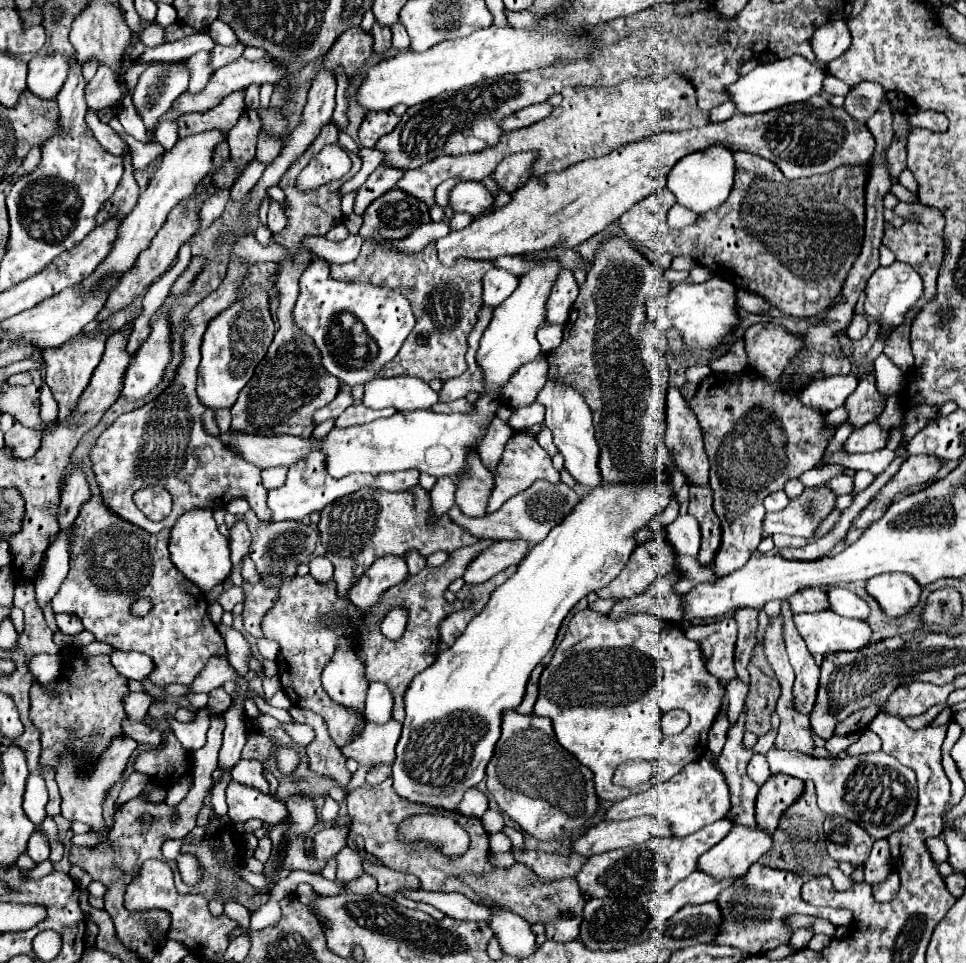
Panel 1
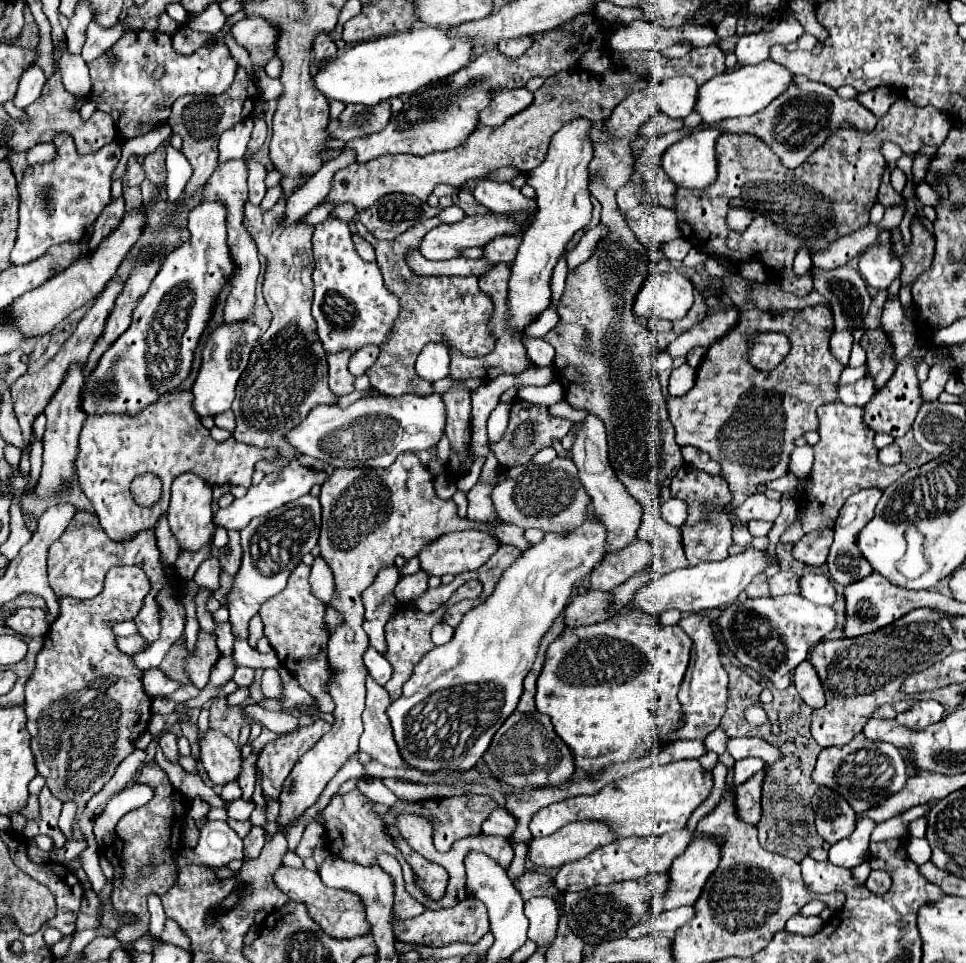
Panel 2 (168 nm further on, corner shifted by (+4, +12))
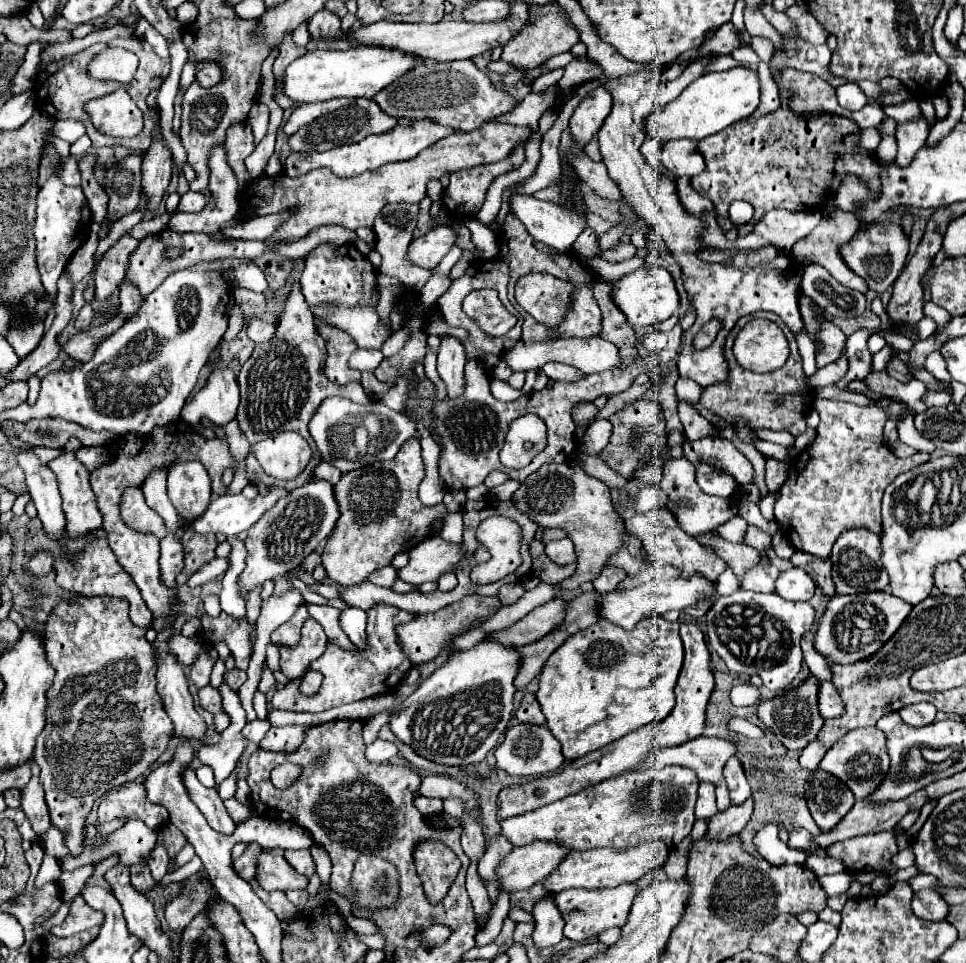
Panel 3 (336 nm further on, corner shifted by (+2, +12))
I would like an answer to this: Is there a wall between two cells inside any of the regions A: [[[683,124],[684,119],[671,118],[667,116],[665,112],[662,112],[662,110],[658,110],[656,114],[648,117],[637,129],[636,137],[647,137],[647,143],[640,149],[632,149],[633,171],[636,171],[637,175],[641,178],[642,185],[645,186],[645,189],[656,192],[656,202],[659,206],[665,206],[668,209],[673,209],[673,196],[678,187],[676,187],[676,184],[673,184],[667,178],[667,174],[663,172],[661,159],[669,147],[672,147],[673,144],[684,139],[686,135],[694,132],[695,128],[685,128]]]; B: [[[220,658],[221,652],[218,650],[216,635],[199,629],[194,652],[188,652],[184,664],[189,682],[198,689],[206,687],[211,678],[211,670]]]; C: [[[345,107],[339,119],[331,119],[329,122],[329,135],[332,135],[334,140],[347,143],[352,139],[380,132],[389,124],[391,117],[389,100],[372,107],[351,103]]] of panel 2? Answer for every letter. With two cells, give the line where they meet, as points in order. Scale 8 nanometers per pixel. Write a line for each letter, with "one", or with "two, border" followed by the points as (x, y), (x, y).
A: two, border (682, 127), (661, 134), (652, 134), (647, 137)
B: one
C: one

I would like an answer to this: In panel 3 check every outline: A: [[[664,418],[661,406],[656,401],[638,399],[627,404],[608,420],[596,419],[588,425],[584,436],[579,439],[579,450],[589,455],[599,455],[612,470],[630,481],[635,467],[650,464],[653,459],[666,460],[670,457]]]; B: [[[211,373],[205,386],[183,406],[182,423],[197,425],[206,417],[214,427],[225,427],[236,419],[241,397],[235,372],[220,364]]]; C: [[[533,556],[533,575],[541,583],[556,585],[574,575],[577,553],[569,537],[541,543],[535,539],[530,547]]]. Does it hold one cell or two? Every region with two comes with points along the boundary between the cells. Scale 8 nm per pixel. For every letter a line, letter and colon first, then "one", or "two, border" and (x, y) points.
A: two, border (609, 419), (609, 440), (599, 451), (599, 454)
B: one
C: two, border (546, 544), (546, 555), (552, 561), (560, 565), (572, 561), (576, 562)

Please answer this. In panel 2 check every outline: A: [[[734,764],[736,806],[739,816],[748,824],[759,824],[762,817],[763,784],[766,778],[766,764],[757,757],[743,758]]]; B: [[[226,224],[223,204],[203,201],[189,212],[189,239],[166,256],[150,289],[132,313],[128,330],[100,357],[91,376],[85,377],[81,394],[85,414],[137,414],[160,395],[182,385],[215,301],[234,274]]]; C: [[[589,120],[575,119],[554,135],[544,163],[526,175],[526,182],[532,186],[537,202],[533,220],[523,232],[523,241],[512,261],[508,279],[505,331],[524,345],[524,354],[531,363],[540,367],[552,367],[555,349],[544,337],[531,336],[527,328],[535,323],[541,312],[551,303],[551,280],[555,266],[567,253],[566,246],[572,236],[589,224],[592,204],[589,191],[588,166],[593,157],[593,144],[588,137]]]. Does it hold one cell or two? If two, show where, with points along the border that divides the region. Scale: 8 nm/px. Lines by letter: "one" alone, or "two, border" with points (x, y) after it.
A: two, border (764, 768), (759, 769), (737, 785)
B: one
C: one

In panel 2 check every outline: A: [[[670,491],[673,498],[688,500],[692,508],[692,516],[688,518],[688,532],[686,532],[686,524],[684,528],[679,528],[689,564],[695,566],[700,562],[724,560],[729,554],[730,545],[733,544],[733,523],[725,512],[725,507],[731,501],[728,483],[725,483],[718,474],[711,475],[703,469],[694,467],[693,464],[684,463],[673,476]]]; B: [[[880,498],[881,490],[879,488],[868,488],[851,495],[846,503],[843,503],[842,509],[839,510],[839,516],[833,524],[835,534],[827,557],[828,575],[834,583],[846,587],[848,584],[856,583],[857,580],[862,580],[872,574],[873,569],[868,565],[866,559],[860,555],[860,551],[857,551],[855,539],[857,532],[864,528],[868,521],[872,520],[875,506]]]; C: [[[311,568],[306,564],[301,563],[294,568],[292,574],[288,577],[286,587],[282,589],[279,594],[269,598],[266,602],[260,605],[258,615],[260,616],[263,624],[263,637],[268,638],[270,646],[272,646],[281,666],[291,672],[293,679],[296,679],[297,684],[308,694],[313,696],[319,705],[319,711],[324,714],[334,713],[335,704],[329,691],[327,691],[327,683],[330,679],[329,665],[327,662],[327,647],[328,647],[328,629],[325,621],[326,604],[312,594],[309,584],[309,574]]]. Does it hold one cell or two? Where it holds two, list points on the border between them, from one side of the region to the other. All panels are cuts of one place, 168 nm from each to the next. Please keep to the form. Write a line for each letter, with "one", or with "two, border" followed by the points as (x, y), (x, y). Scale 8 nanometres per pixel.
A: one
B: one
C: one

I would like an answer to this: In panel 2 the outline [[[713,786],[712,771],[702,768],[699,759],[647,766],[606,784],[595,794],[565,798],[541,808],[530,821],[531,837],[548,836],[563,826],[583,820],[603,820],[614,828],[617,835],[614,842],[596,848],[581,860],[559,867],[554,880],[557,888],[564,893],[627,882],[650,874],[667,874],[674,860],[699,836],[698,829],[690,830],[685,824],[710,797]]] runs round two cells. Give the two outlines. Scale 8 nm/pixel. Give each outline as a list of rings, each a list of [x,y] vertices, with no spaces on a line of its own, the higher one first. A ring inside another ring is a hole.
[[[699,759],[675,760],[651,765],[606,784],[599,792],[578,795],[549,804],[538,810],[530,821],[532,838],[551,835],[563,826],[583,820],[603,820],[614,828],[617,839],[629,836],[661,836],[685,827],[695,810],[710,797],[714,786],[711,770],[702,768]]]
[[[684,827],[661,836],[629,836],[616,839],[606,846],[596,848],[581,860],[563,864],[554,875],[555,884],[560,891],[568,893],[598,885],[636,880],[650,874],[667,874],[674,860],[688,849],[689,844],[697,836],[699,836],[698,829],[690,830]]]

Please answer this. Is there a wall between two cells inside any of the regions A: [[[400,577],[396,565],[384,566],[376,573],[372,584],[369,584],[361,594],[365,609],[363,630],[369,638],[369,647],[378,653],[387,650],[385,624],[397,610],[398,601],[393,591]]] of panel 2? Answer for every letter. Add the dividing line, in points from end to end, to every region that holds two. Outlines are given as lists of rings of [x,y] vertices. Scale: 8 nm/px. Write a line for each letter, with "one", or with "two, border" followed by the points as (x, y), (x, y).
A: one

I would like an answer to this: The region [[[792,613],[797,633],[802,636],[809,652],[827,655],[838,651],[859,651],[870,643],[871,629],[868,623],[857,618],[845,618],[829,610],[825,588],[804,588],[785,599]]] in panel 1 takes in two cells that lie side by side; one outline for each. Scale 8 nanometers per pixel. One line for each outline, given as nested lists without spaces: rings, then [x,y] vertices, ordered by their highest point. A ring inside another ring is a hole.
[[[804,588],[785,600],[794,614],[820,612],[829,609],[825,588]]]
[[[829,609],[795,614],[794,625],[814,656],[838,651],[859,651],[871,640],[868,623],[839,616]]]

